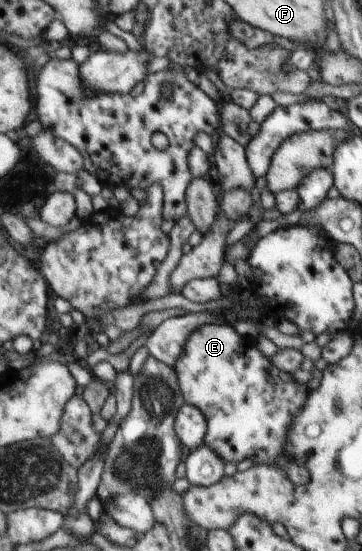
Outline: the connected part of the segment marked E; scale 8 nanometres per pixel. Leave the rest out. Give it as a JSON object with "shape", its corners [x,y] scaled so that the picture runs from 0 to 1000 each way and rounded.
{"shape":[[[552,590],[536,597],[517,613],[503,642],[481,659],[483,681],[503,719],[503,731],[539,735],[561,751],[575,775],[566,782],[561,808],[591,819],[619,842],[641,838],[657,842],[685,831],[699,844],[765,844],[787,866],[815,880],[845,880],[851,857],[840,846],[823,846],[812,835],[776,831],[779,813],[801,770],[823,744],[845,726],[845,701],[804,688],[793,675],[768,672],[746,652],[707,635],[704,621],[680,621],[652,606],[641,592],[569,592]]]}

